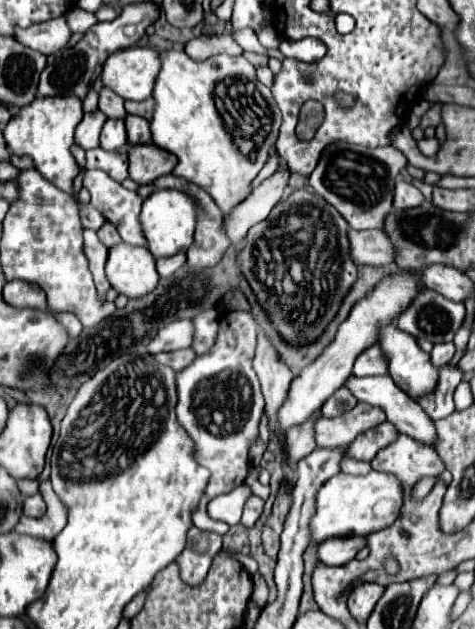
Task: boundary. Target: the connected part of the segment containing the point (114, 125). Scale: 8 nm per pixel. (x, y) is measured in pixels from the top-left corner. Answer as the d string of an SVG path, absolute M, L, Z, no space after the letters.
M107 118L107 122L103 124L101 130L101 148L103 150L117 150L127 142L127 132L125 132L125 124L121 118Z

